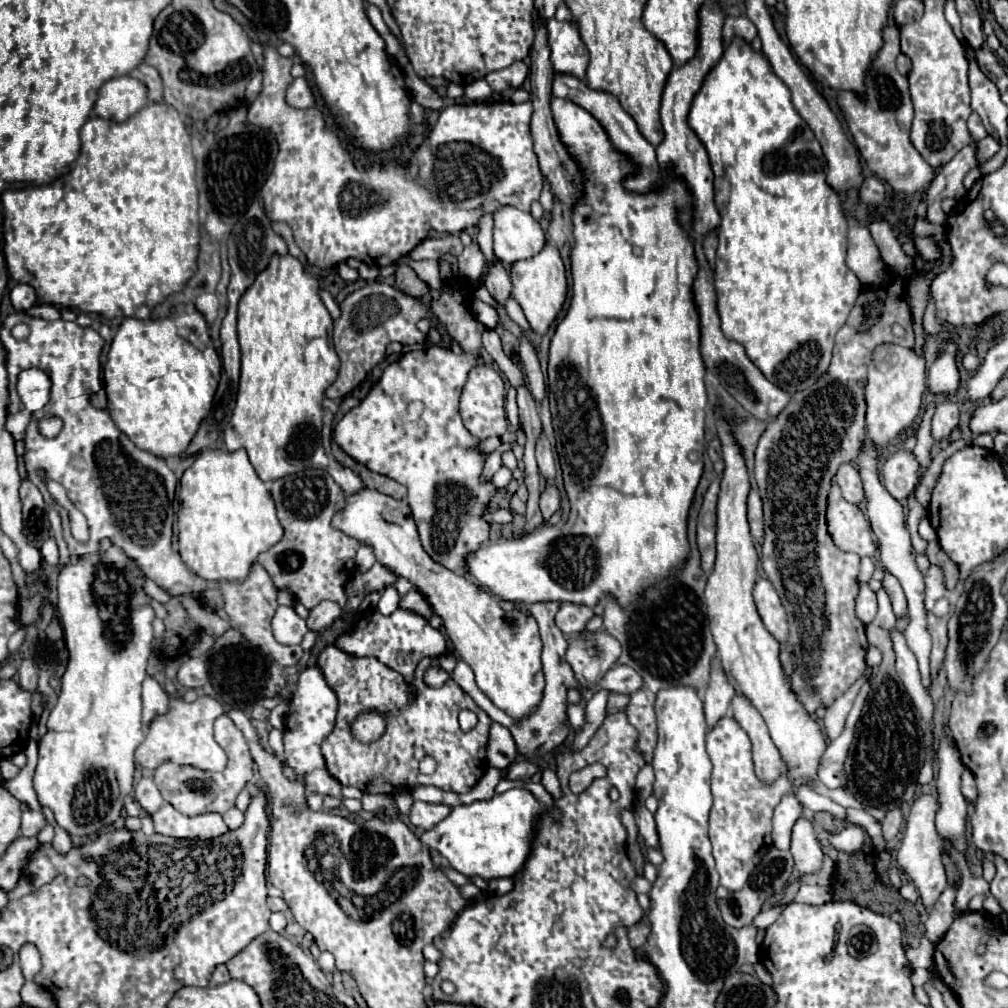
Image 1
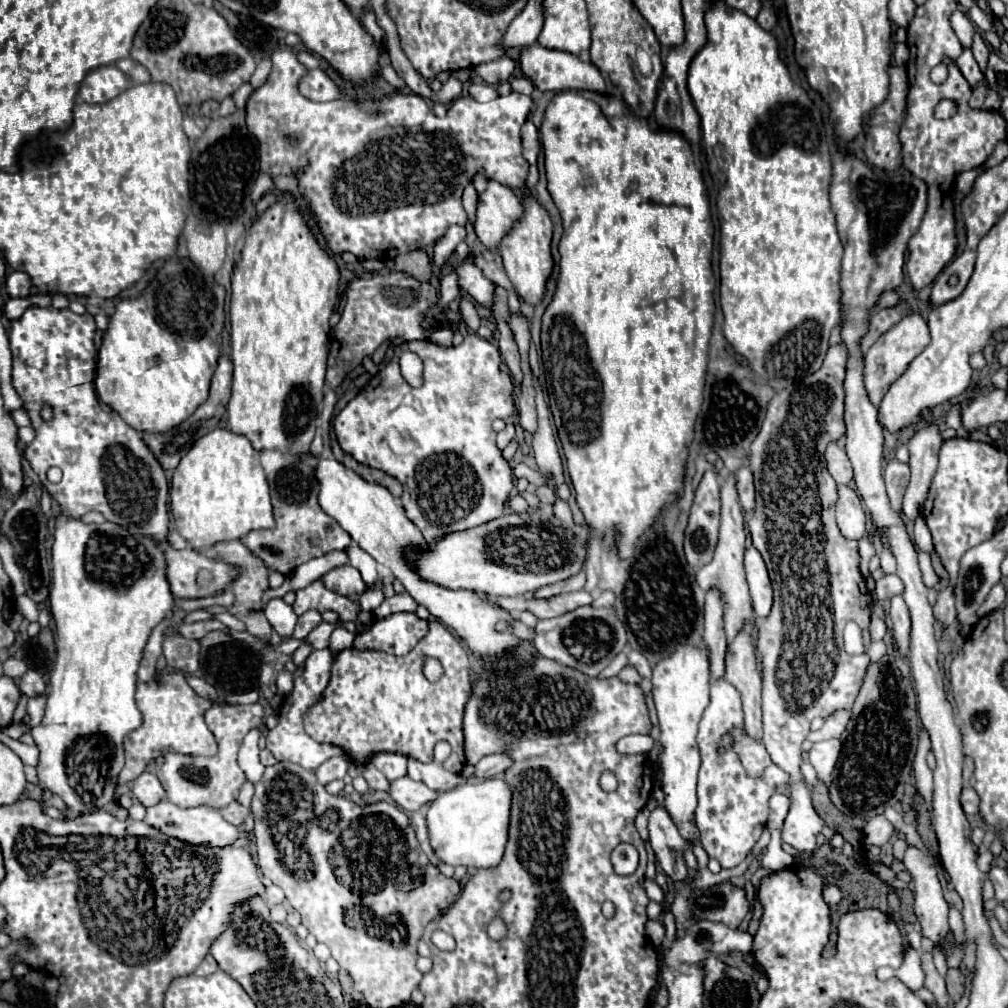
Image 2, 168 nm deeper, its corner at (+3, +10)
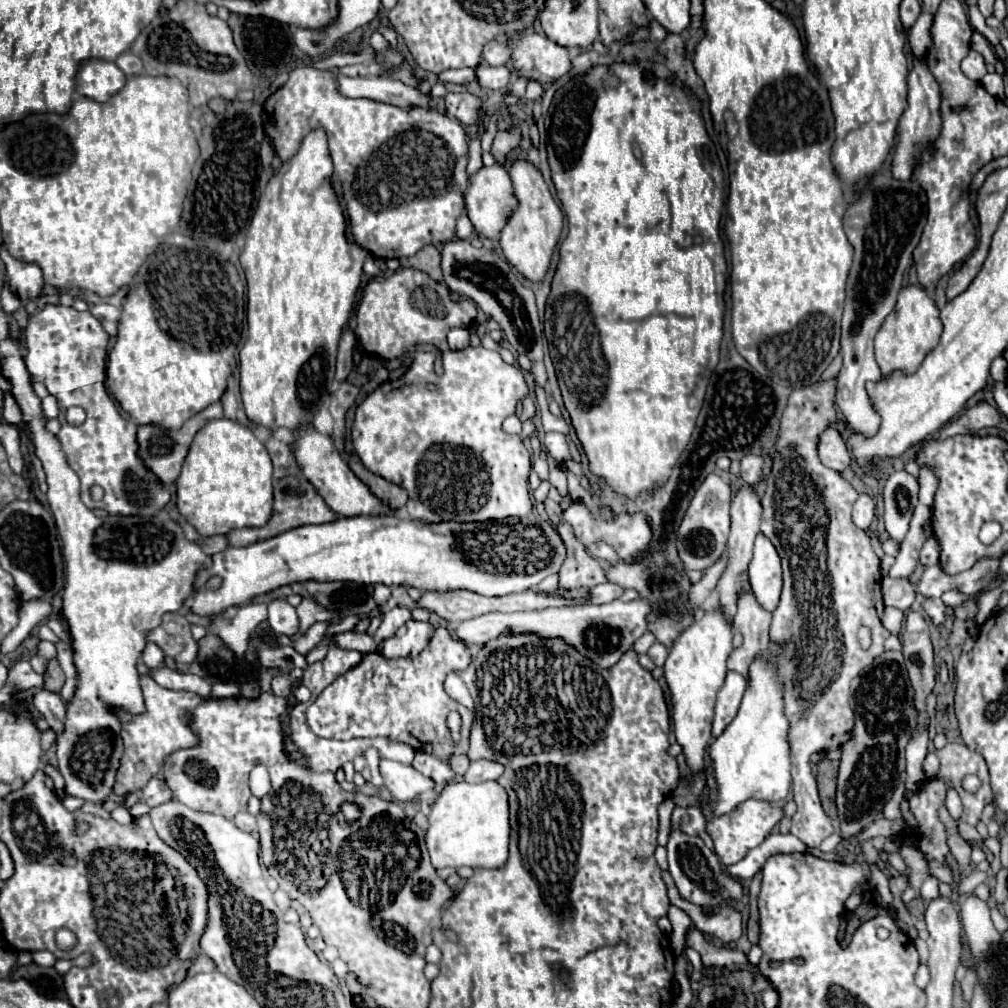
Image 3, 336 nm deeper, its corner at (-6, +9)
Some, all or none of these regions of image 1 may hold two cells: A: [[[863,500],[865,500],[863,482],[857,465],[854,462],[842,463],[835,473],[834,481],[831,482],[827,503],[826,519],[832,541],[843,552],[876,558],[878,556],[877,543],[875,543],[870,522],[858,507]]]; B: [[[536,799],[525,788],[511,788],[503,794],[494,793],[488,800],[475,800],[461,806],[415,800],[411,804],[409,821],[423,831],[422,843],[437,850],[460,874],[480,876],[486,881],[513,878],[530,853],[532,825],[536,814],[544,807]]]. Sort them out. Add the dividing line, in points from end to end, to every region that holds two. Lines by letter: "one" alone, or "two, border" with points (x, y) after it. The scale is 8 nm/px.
A: two, border (834, 480), (841, 495), (846, 500), (857, 505)
B: two, border (451, 807), (442, 819), (430, 829), (423, 831)

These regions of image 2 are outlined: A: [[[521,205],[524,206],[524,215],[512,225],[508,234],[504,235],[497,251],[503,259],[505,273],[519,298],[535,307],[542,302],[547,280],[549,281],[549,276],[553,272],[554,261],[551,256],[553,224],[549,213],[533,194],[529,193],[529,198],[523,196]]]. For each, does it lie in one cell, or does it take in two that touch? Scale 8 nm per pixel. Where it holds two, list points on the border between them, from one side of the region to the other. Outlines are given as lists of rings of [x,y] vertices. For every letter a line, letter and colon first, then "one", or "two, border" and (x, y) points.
A: one

